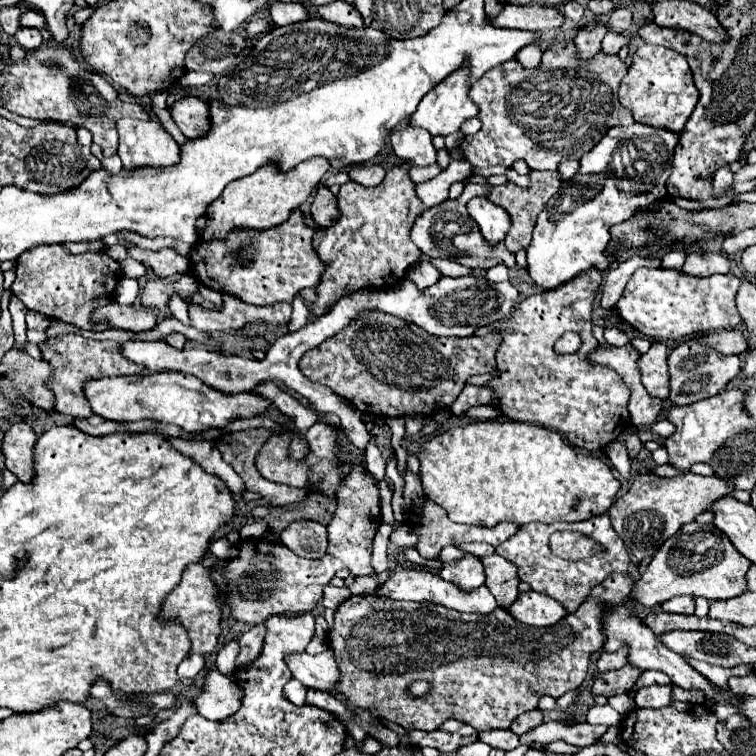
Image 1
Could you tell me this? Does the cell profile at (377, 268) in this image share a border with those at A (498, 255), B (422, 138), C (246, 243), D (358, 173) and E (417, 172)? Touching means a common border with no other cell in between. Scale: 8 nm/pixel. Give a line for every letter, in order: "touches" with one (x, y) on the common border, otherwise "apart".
A: touches (411, 229)
B: touches (406, 162)
C: touches (320, 258)
D: touches (369, 185)
E: touches (409, 176)

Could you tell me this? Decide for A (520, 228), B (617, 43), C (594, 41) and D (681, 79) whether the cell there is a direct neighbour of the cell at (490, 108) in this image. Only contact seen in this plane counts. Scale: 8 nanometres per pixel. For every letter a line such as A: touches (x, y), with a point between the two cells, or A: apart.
A: touches (543, 170)
B: touches (608, 54)
C: touches (582, 60)
D: touches (618, 96)

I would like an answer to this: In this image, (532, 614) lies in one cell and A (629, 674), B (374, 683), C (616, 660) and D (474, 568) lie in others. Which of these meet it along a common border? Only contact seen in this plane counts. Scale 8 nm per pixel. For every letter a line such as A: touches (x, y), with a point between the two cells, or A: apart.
A: apart
B: touches (549, 625)
C: apart
D: apart

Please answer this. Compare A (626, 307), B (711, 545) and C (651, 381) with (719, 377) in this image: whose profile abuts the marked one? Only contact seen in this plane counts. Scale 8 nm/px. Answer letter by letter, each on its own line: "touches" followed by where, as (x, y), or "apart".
A: touches (684, 339)
B: apart
C: touches (668, 373)

